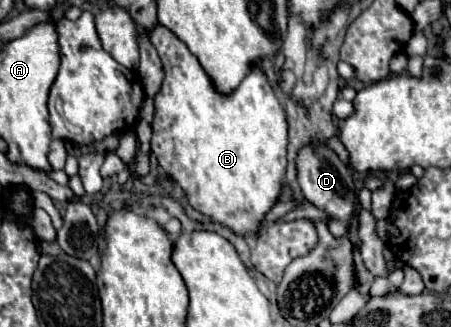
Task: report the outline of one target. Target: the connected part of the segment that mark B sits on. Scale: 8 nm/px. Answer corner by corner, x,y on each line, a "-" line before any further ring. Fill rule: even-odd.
157,24
149,38
163,64
163,84
153,98
155,118
151,124
151,150
159,166
187,192
189,204
197,212
221,222
237,234
257,234
265,212
275,204
281,192
281,180
287,168
287,120
275,90
263,90
263,70
253,66
237,90
221,94
185,42
171,30

